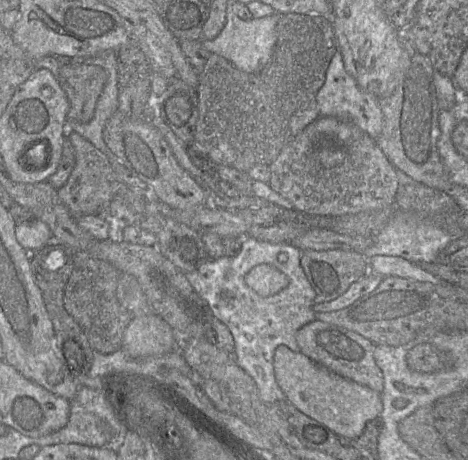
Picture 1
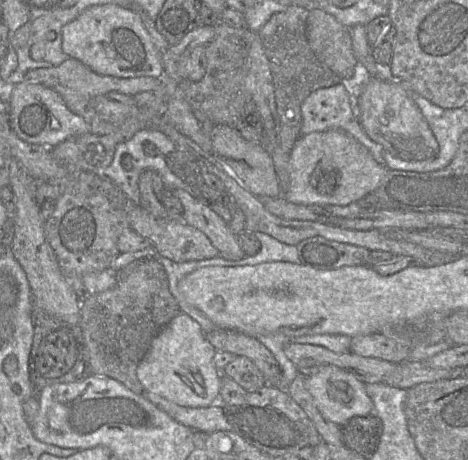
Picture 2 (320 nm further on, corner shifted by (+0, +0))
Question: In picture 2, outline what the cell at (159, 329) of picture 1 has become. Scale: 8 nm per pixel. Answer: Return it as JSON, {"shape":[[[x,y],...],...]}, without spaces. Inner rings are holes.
{"shape":[[[180,312],[153,338],[148,352],[138,364],[137,378],[145,390],[178,405],[209,407],[218,402],[221,386],[221,371],[213,363],[215,352],[199,323]]]}

